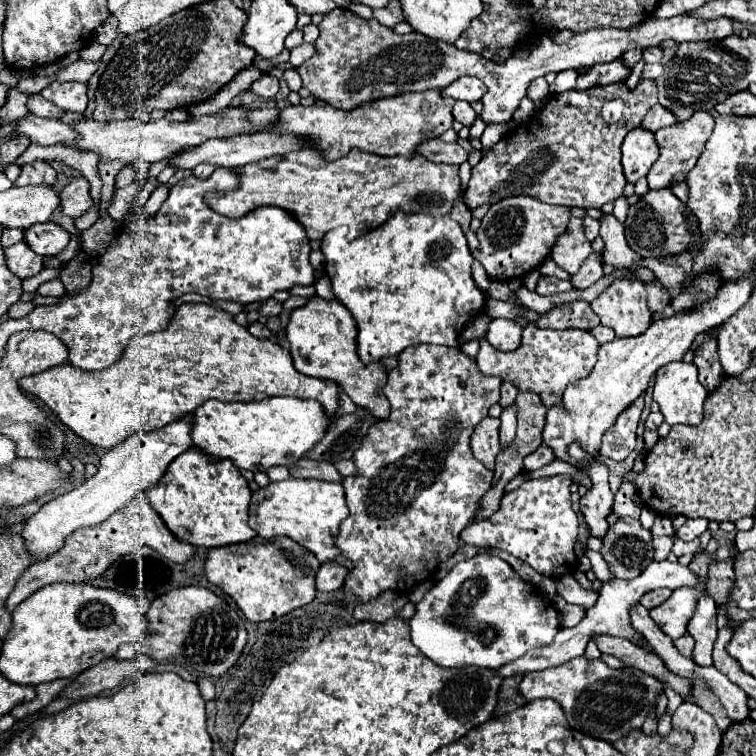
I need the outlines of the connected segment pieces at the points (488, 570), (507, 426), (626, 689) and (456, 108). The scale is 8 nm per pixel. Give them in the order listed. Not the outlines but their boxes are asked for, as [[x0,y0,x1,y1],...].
[[409,551,561,669],[499,405,517,449],[519,655,663,743],[453,101,477,127]]

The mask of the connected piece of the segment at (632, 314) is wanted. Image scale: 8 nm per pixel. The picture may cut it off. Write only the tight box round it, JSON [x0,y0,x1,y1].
[593,279,653,337]

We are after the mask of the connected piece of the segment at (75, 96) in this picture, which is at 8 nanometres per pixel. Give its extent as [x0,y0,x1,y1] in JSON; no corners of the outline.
[41,81,87,113]

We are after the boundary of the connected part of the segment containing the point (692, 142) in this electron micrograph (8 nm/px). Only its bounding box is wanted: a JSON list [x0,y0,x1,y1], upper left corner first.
[647,111,713,189]

